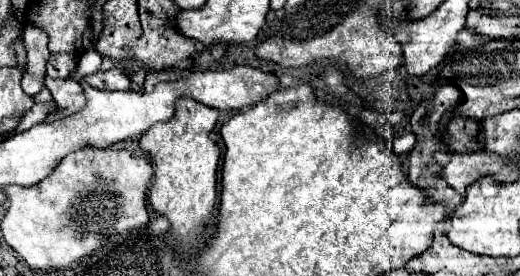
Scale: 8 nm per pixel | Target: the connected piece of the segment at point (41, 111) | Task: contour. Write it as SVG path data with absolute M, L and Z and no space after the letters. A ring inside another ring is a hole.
M46 103L46 105L34 105L24 117L22 117L22 121L20 121L20 125L16 127L16 133L20 133L20 131L26 131L26 129L30 129L32 125L38 125L38 123L42 123L44 119L46 119L46 115L48 115L48 111L52 109L52 103Z

